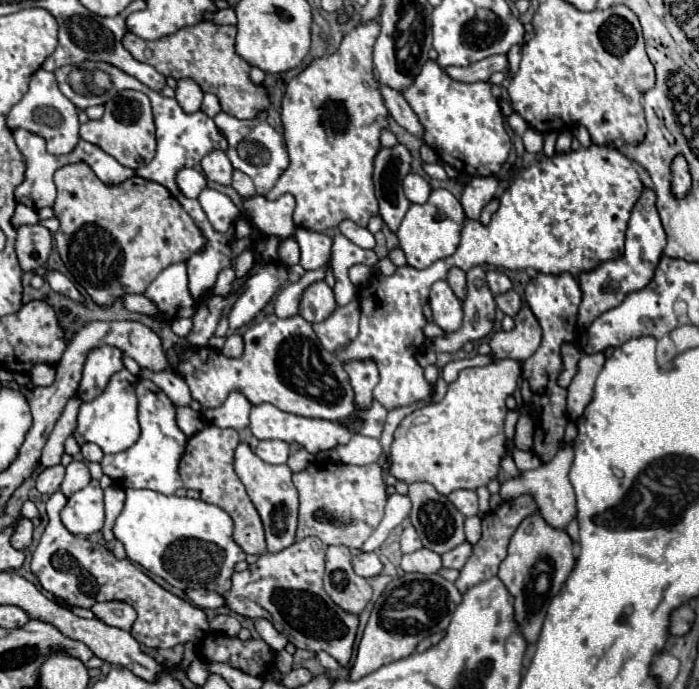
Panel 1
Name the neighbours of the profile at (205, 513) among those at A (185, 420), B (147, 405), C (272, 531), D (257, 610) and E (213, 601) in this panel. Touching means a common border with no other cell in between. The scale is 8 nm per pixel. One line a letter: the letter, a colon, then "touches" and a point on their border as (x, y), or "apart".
A: apart
B: touches (150, 489)
C: apart
D: touches (231, 583)
E: touches (206, 589)

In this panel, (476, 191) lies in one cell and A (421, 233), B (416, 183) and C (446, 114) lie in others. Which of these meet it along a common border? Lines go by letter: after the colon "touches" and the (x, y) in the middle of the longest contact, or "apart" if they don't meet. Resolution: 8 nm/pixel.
A: touches (462, 208)
B: apart
C: touches (484, 175)

